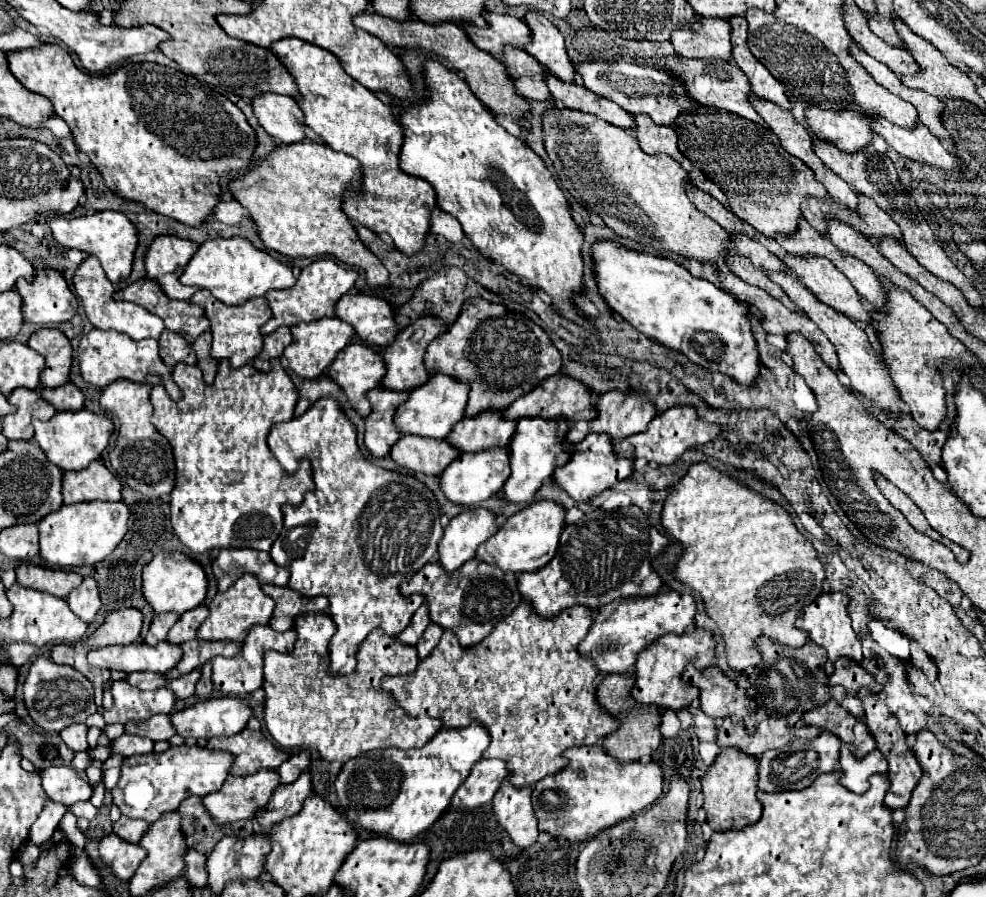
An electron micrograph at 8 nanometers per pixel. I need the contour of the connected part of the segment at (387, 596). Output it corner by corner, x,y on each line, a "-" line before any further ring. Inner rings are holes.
331,397
315,401
301,417
273,425
267,441
289,475
307,459
315,481
315,491
305,494
301,505
283,507
283,529
271,547
271,559
291,573
291,589
305,597
325,595
329,599
329,617
337,625
329,643
329,673
353,673
353,655
359,641
375,629
397,637
425,602
423,595
417,593
408,599
401,597
399,585
433,559
433,555
403,553
437,553
437,541
443,535
439,523
441,507
431,491
437,479
427,475
417,479
415,475
385,471
365,461
359,455
353,423
347,421
-
371,513
373,529
377,513
377,541
371,541

